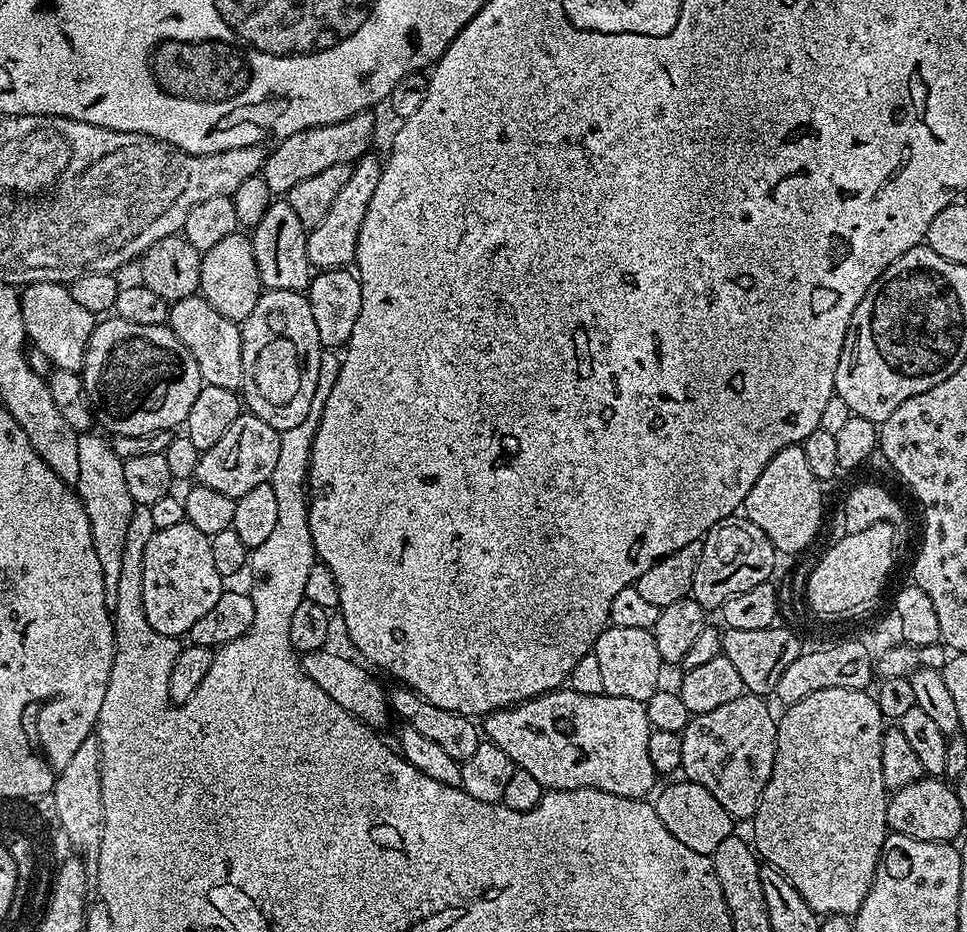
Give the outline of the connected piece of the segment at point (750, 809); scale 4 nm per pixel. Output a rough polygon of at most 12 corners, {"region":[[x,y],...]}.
{"region":[[745,694],[692,716],[683,775],[737,821],[772,773],[776,721]]}

